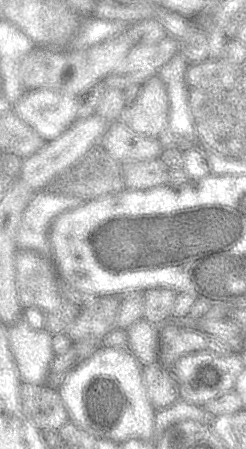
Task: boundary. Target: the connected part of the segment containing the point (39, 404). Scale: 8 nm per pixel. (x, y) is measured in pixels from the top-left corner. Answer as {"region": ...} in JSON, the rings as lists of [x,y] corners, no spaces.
{"region":[[[22,383],[20,398],[25,415],[38,427],[59,430],[70,421],[58,389]]]}

